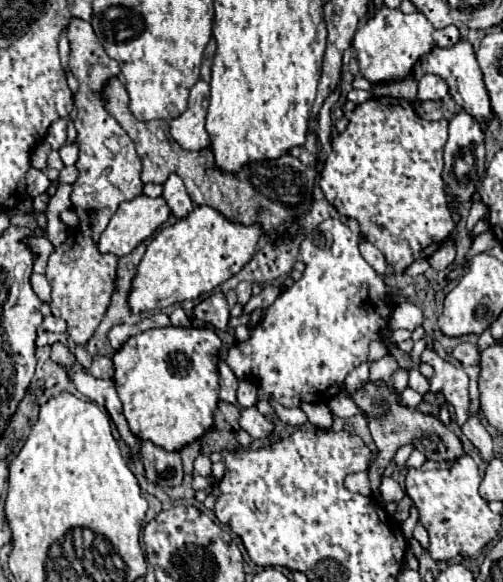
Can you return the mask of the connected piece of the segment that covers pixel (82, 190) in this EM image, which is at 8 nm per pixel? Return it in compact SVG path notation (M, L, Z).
M72 19L68 25L68 39L70 39L70 71L76 75L80 87L74 93L74 105L78 115L74 117L74 127L78 131L78 161L76 161L76 169L78 169L78 179L74 181L74 189L72 189L72 211L78 215L80 223L74 229L68 229L68 237L62 245L54 247L50 259L48 259L48 267L46 267L46 279L54 289L54 305L50 301L52 307L52 315L62 317L68 323L68 335L74 341L74 357L78 359L78 363L82 365L82 369L86 373L90 373L90 363L92 357L86 353L86 349L82 347L94 333L94 329L98 327L98 323L102 321L102 315L106 313L108 305L110 305L110 297L114 291L114 279L116 279L116 257L114 255L102 255L96 247L98 235L104 231L104 227L108 225L110 217L116 213L118 205L122 201L132 201L134 197L142 195L142 187L144 183L140 181L140 171L142 171L142 163L138 159L138 153L134 149L134 141L128 137L128 133L118 125L118 121L106 111L106 101L102 97L108 81L112 77L120 75L120 67L114 59L110 59L102 47L102 43L98 43L98 37L94 35L94 29L88 21L84 19Z

